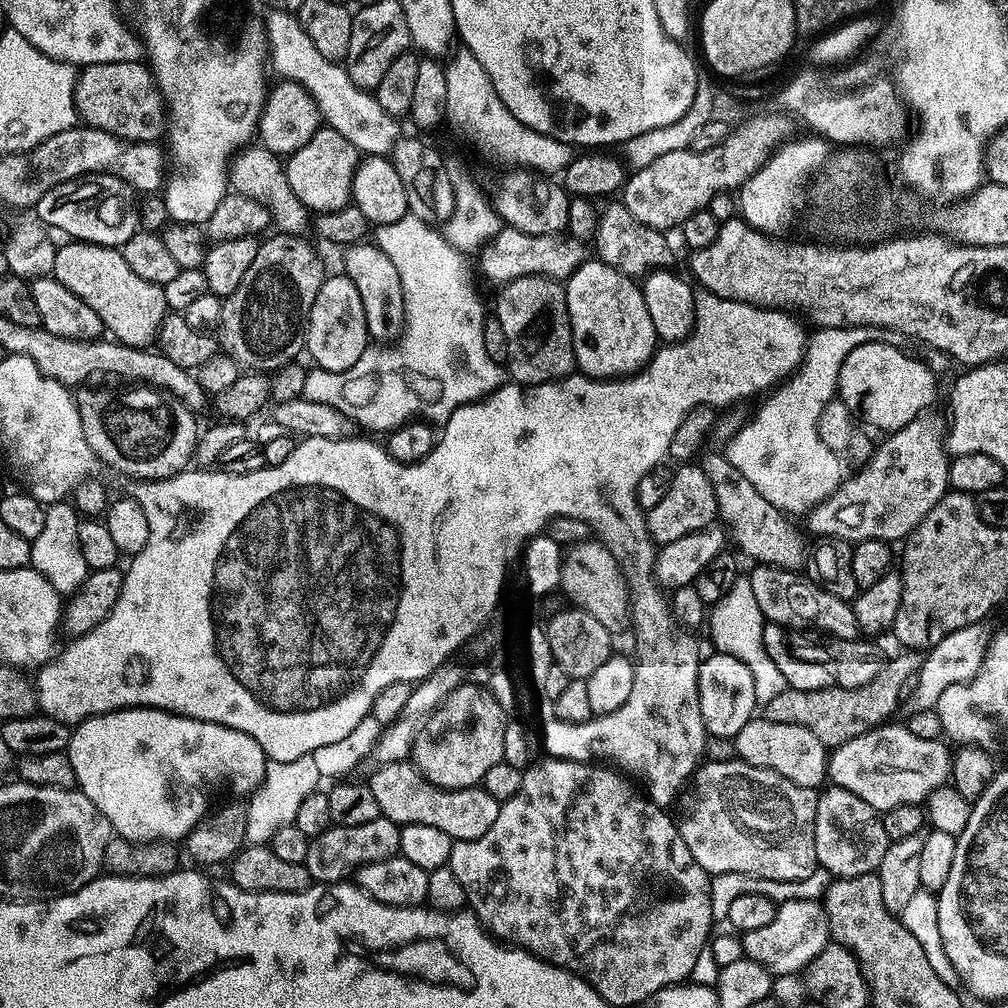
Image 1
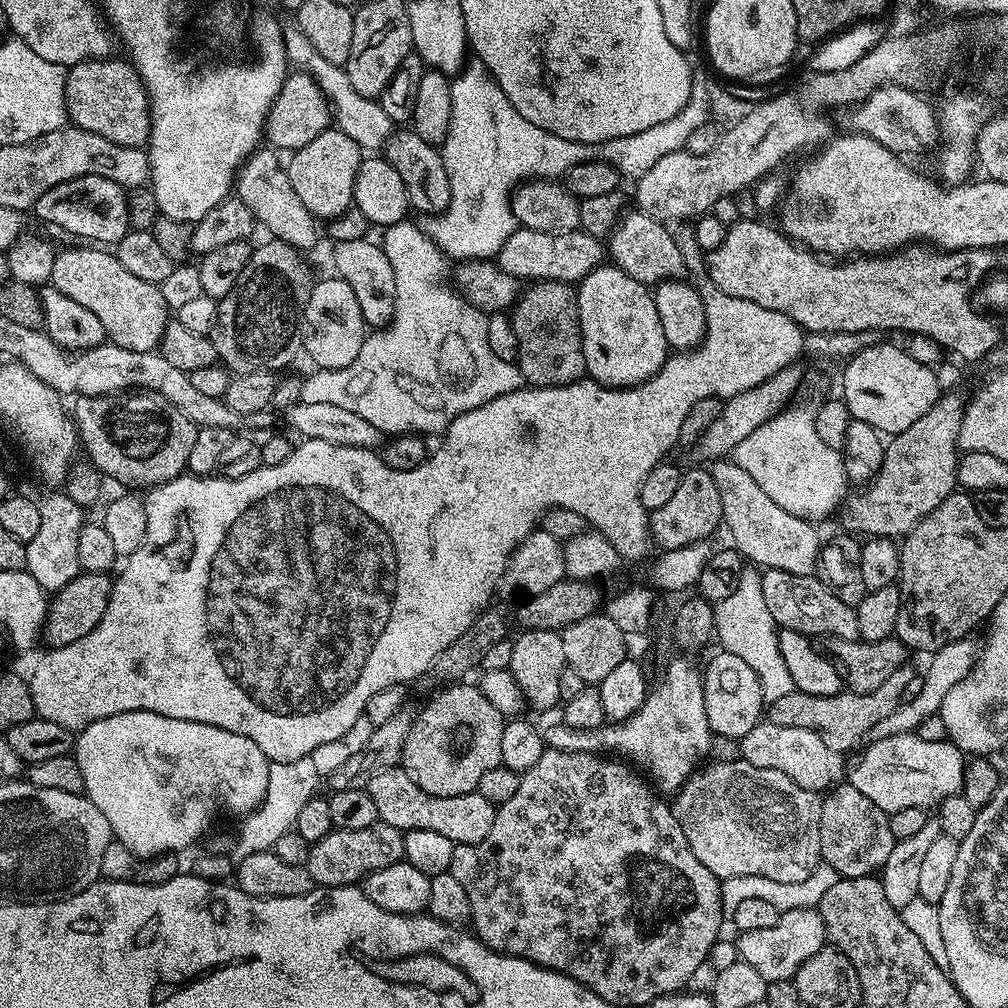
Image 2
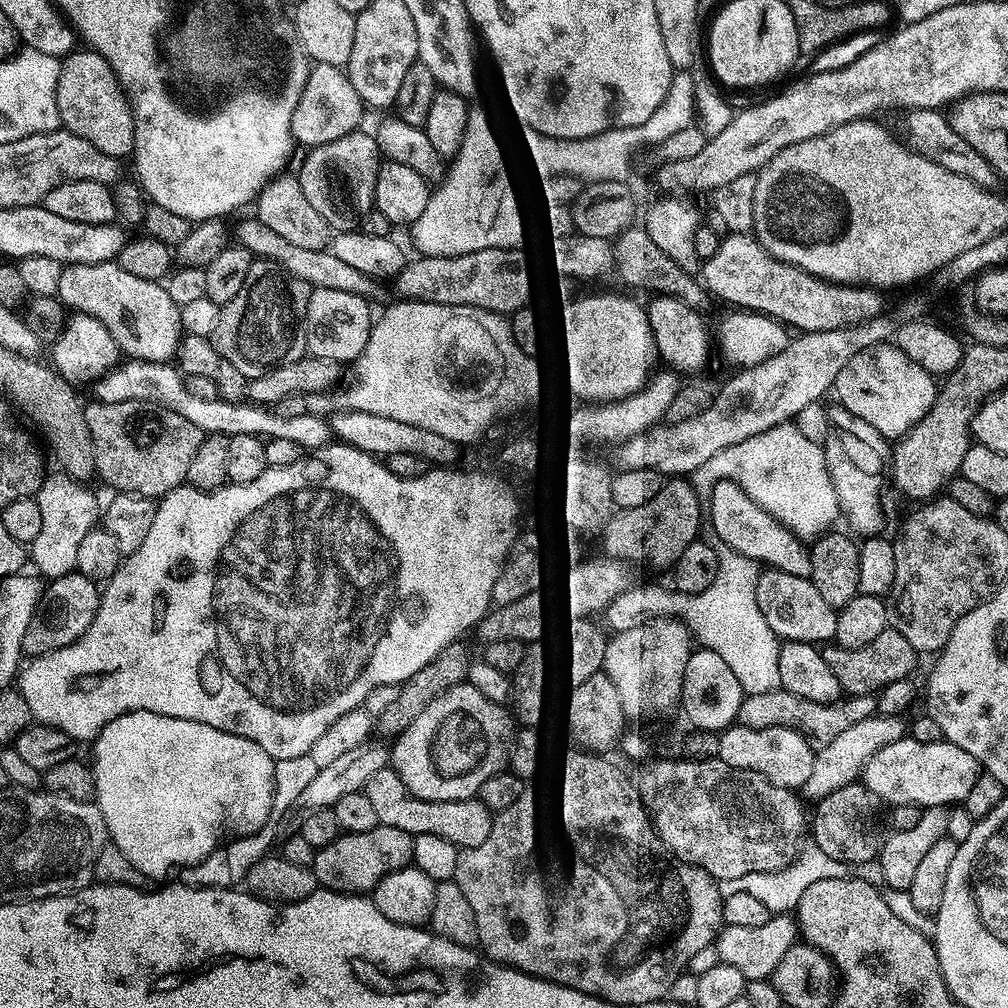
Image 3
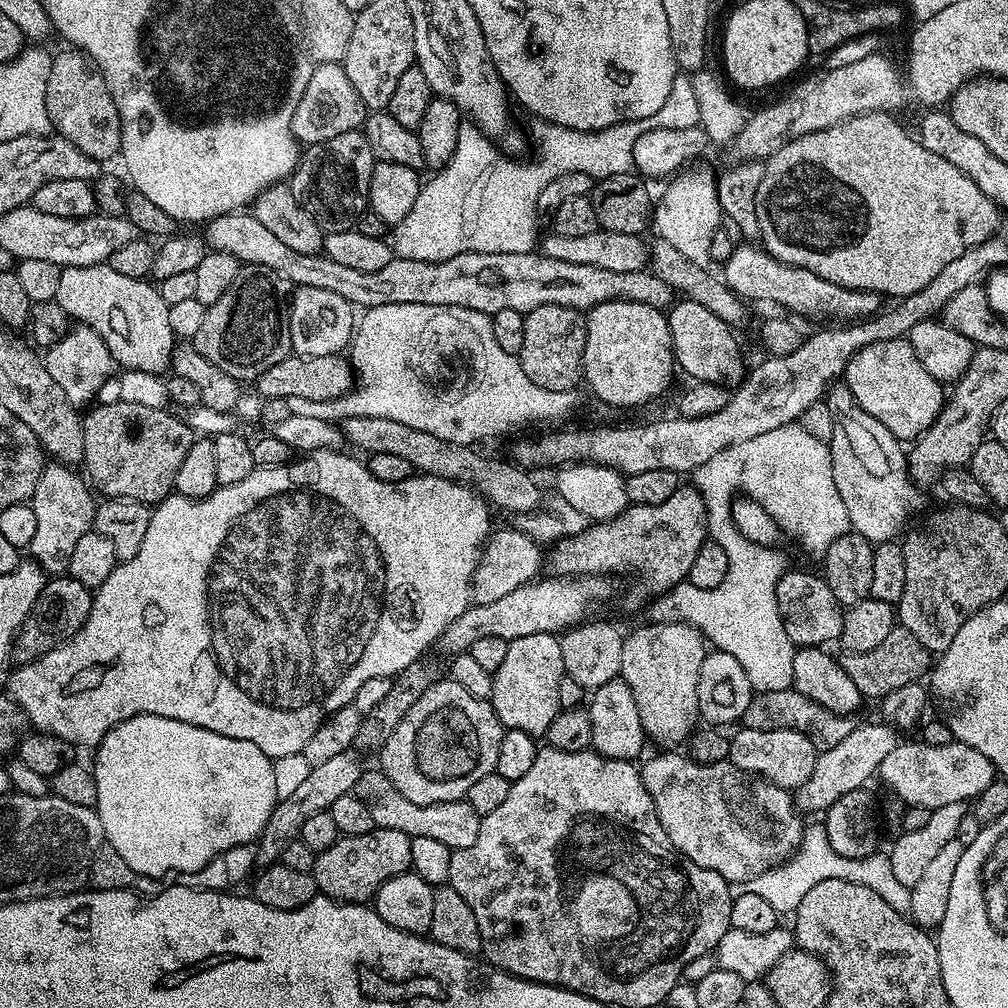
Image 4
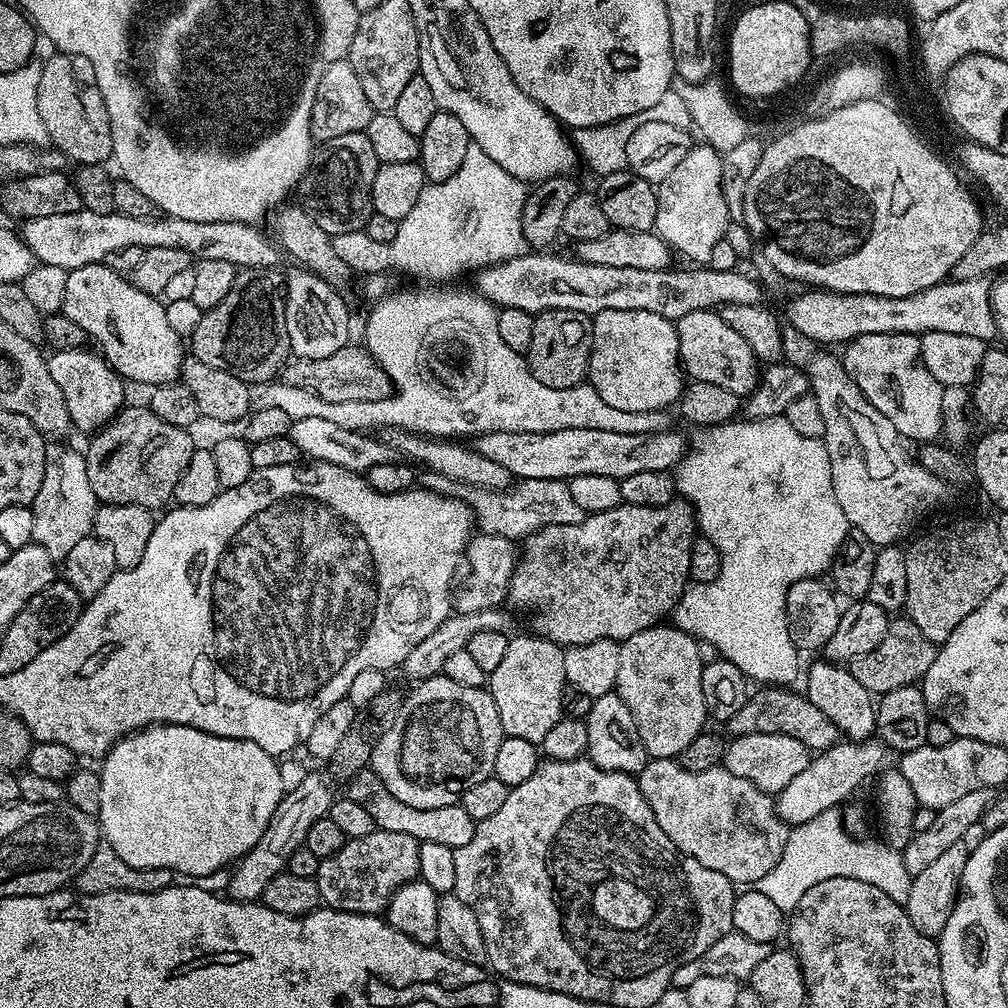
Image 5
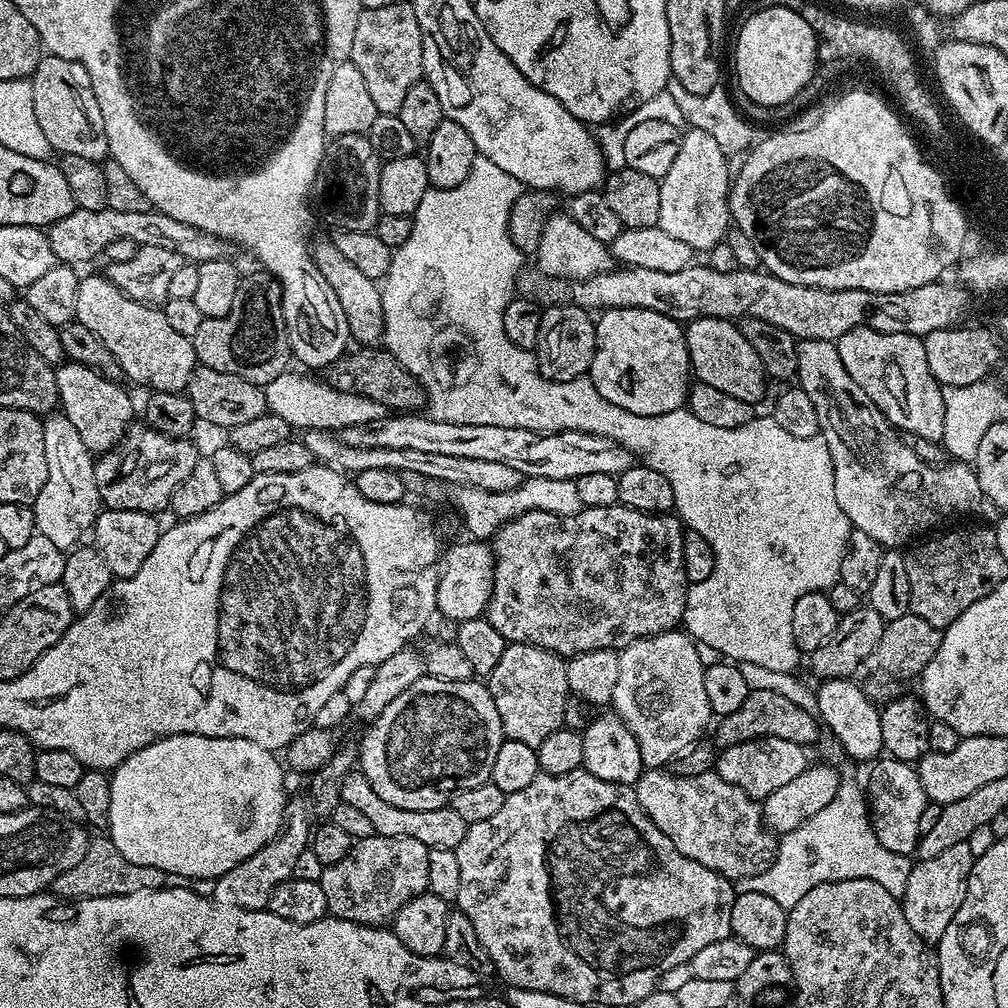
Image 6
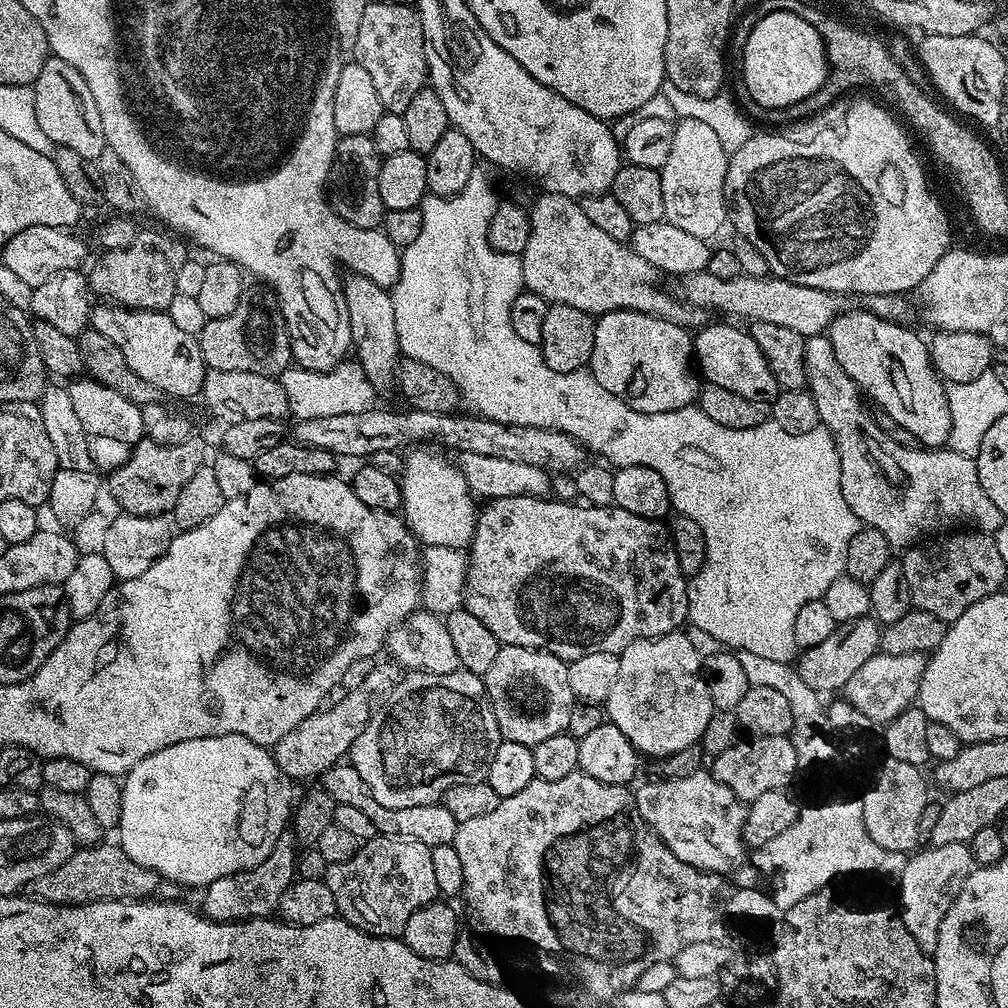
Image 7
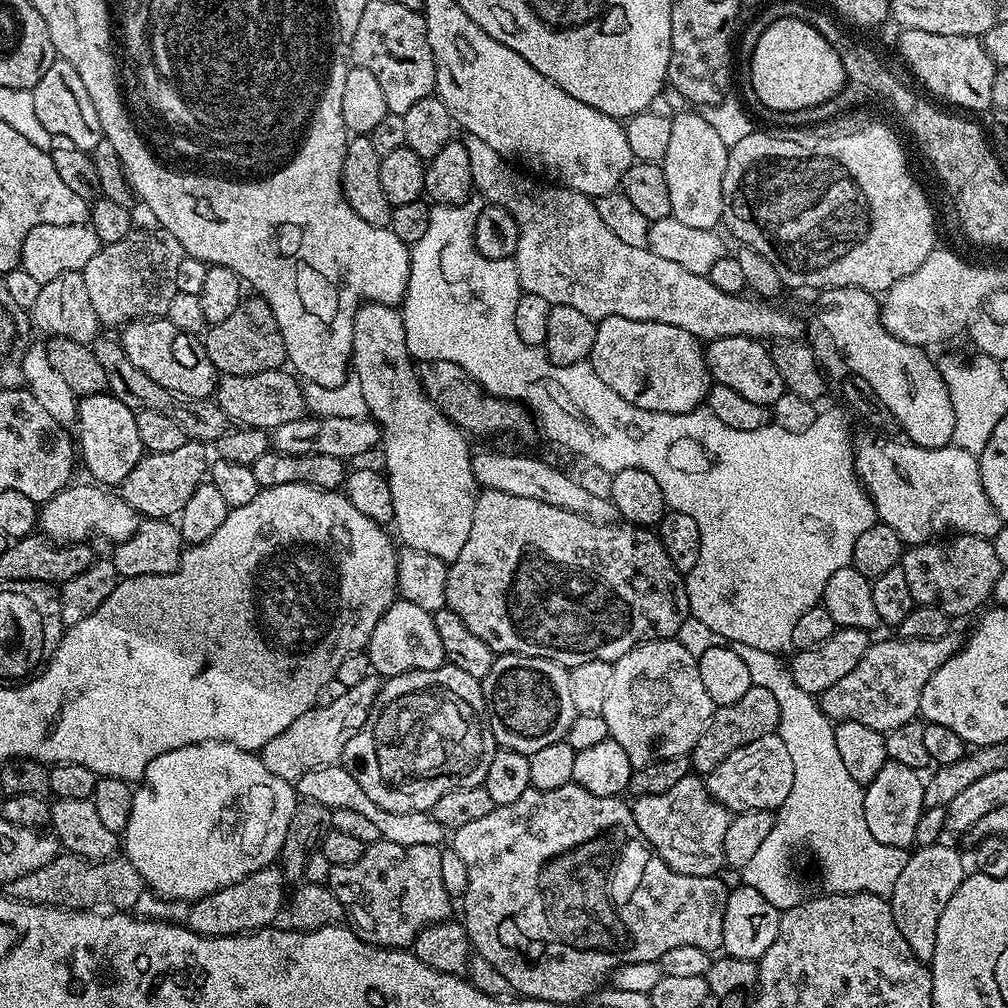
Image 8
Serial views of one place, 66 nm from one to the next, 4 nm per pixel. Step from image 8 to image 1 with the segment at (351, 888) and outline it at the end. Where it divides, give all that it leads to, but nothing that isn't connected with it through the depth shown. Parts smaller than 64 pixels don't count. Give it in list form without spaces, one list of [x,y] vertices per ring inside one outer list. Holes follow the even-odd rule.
[[[386,817],[374,818],[363,826],[333,826],[322,834],[311,837],[306,850],[305,866],[310,870],[313,881],[322,884],[338,884],[347,881],[357,868],[370,862],[388,860],[400,850],[401,825],[390,822]]]

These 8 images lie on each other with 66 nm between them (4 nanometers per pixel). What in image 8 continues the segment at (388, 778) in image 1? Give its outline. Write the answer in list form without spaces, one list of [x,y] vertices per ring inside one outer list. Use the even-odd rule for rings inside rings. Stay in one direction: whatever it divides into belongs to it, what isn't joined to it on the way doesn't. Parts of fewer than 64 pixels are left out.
[[[337,762],[330,766],[322,766],[318,770],[310,770],[310,774],[302,774],[302,778],[295,781],[294,787],[303,799],[322,802],[327,808],[345,808],[355,810],[366,818],[371,818],[378,826],[381,837],[390,842],[398,842],[398,846],[440,846],[446,840],[446,829],[439,824],[431,811],[426,812],[391,812],[382,810],[378,802],[370,799],[370,794],[350,778],[343,763]]]

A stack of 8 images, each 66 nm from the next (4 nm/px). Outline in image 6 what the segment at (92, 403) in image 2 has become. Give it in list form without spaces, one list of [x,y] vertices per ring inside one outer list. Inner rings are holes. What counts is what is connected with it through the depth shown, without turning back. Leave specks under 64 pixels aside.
[[[143,422],[131,425],[130,431],[111,452],[101,455],[96,470],[100,499],[108,508],[138,510],[160,514],[172,503],[174,490],[194,470],[202,452],[188,438],[177,438],[156,432]]]

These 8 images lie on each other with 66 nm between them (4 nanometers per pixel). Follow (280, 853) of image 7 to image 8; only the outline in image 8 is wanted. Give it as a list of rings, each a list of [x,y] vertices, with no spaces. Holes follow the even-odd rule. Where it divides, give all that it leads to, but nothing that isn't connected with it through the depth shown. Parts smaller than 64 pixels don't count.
[[[269,866],[258,870],[250,876],[244,876],[238,882],[218,890],[214,894],[204,896],[195,901],[188,912],[186,926],[191,932],[197,932],[199,936],[226,936],[233,931],[236,924],[236,915],[244,912],[248,904],[256,904],[256,928],[266,928],[277,923],[276,920],[282,916],[282,909],[286,904],[286,892],[284,896],[286,881],[284,873],[279,867]]]

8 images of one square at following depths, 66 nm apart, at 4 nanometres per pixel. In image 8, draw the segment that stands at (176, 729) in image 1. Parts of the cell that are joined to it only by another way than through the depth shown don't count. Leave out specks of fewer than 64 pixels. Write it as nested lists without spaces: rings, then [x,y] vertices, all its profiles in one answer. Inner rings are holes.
[[[211,740],[205,744],[187,744],[178,750],[170,750],[154,762],[144,771],[142,783],[132,793],[132,813],[130,822],[122,834],[122,848],[126,853],[126,859],[132,863],[138,870],[138,874],[144,879],[145,885],[155,895],[163,898],[165,901],[188,900],[195,902],[201,900],[204,896],[214,894],[226,886],[230,886],[243,879],[244,876],[250,876],[277,863],[282,846],[286,842],[286,830],[290,826],[290,818],[294,814],[298,803],[298,793],[289,781],[278,778],[278,774],[270,774],[266,766],[260,761],[259,755],[255,751],[247,748],[240,748],[237,744],[227,744],[221,740]]]

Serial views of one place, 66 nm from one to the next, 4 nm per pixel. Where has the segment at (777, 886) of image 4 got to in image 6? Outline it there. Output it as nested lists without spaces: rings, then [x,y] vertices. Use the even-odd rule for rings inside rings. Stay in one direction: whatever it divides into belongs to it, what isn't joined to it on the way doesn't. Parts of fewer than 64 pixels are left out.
[[[844,778],[830,806],[818,810],[818,814],[802,822],[798,830],[783,833],[775,845],[772,863],[755,876],[739,881],[738,888],[740,892],[766,894],[785,910],[796,904],[806,890],[814,890],[814,886],[822,882],[850,878],[870,878],[870,882],[878,882],[878,886],[900,898],[906,890],[906,878],[910,878],[912,866],[909,857],[894,854],[878,842],[872,829],[865,789]]]

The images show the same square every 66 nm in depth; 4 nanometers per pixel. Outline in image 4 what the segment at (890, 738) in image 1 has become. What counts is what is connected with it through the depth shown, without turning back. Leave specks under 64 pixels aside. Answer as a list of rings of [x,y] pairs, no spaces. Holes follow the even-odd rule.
[[[955,742],[946,746],[915,743],[897,743],[896,748],[882,758],[878,771],[878,780],[892,788],[898,799],[905,800],[905,805],[931,810],[950,806],[950,802],[972,802],[997,779],[998,773],[986,754],[978,754],[978,750],[970,746]]]

